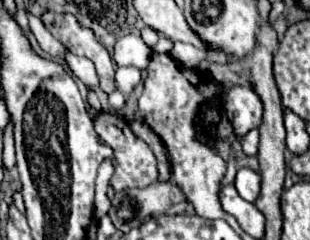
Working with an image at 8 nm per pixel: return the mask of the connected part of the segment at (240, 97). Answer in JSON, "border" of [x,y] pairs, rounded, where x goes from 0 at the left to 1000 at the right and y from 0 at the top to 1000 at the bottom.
{"border":[[[806,363],[735,371],[723,388],[723,454],[755,529],[755,563],[787,571],[800,546],[839,529],[845,438]]]}

